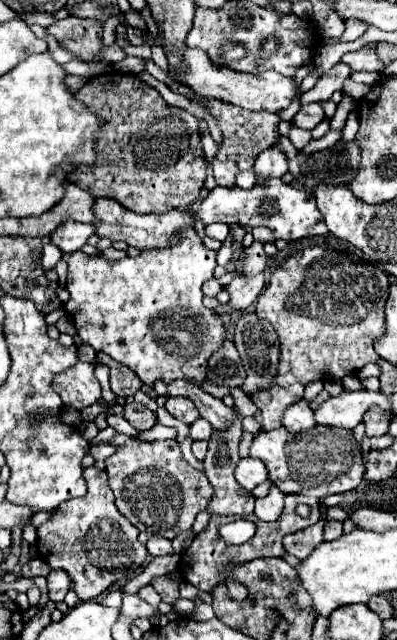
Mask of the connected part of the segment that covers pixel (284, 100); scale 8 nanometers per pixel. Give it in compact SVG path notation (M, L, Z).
M188 49L184 51L186 55L186 63L190 67L190 75L186 77L190 87L196 89L198 93L204 95L212 95L212 97L220 97L222 101L228 101L232 105L238 105L242 109L248 111L270 111L270 113L278 113L282 109L286 109L300 93L300 83L294 77L284 77L276 71L264 71L258 75L250 75L250 73L236 73L232 69L220 69L220 67L212 67L208 61L206 53L200 53L200 49Z

